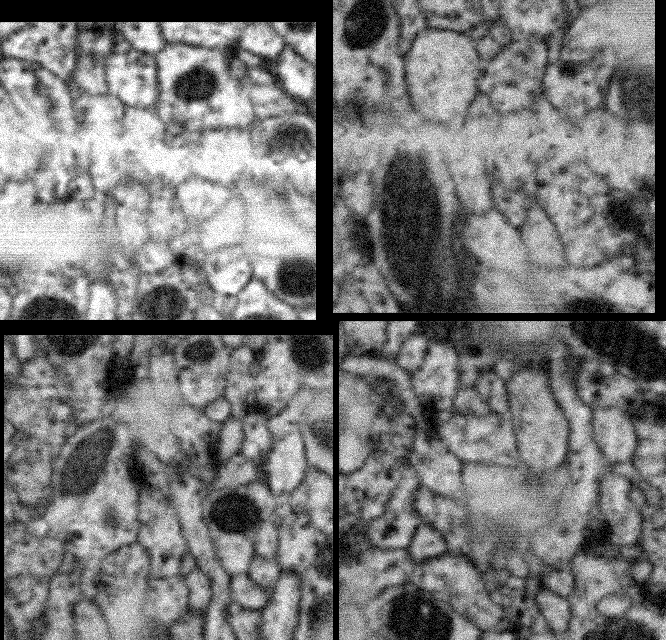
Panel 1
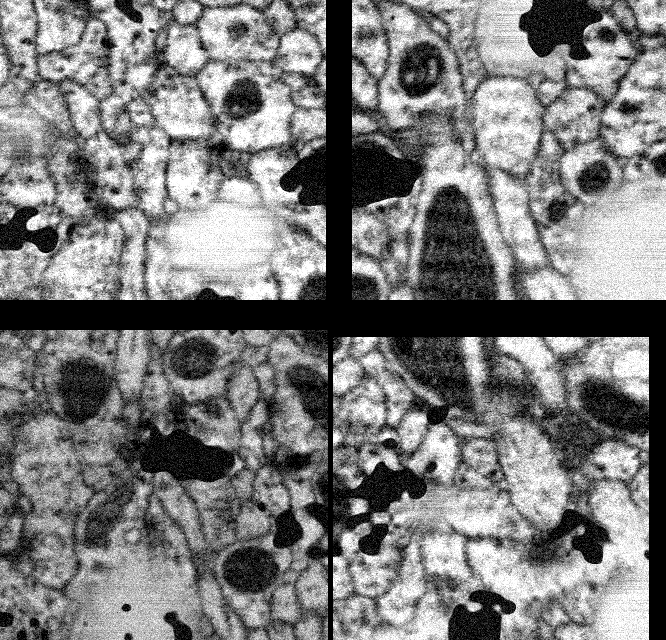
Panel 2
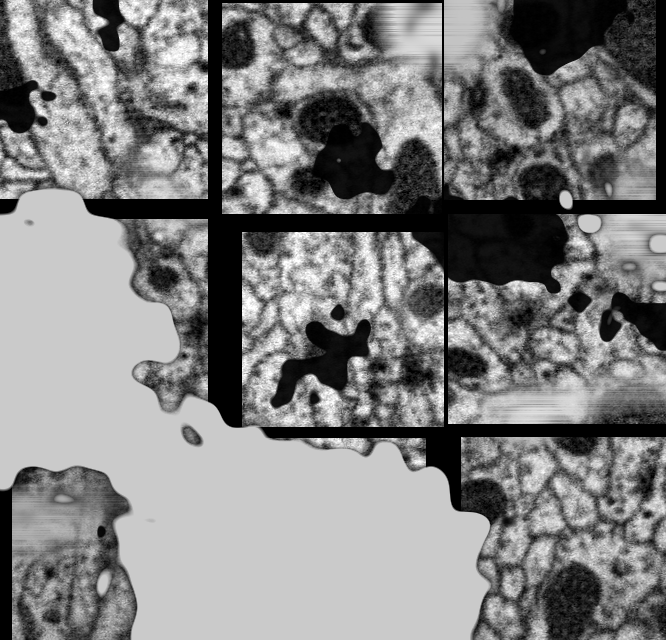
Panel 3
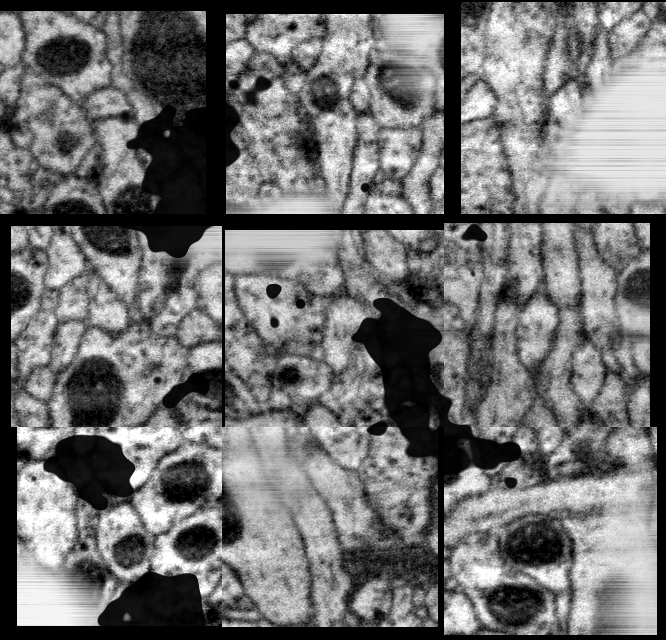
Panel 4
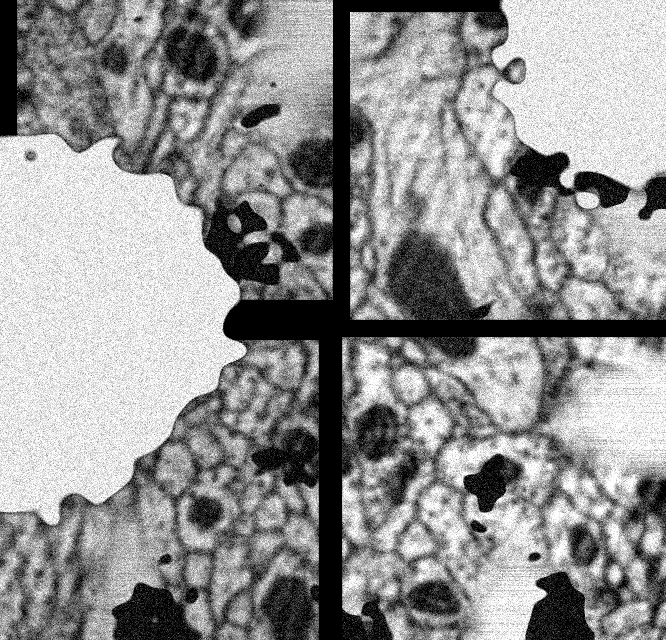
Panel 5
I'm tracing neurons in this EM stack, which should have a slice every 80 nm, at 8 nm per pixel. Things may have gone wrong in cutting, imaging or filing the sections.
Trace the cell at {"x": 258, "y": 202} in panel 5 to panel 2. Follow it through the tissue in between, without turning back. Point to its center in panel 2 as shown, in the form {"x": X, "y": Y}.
{"x": 258, "y": 288}

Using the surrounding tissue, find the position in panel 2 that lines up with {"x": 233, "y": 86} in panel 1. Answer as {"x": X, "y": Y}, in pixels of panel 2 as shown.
{"x": 276, "y": 107}

